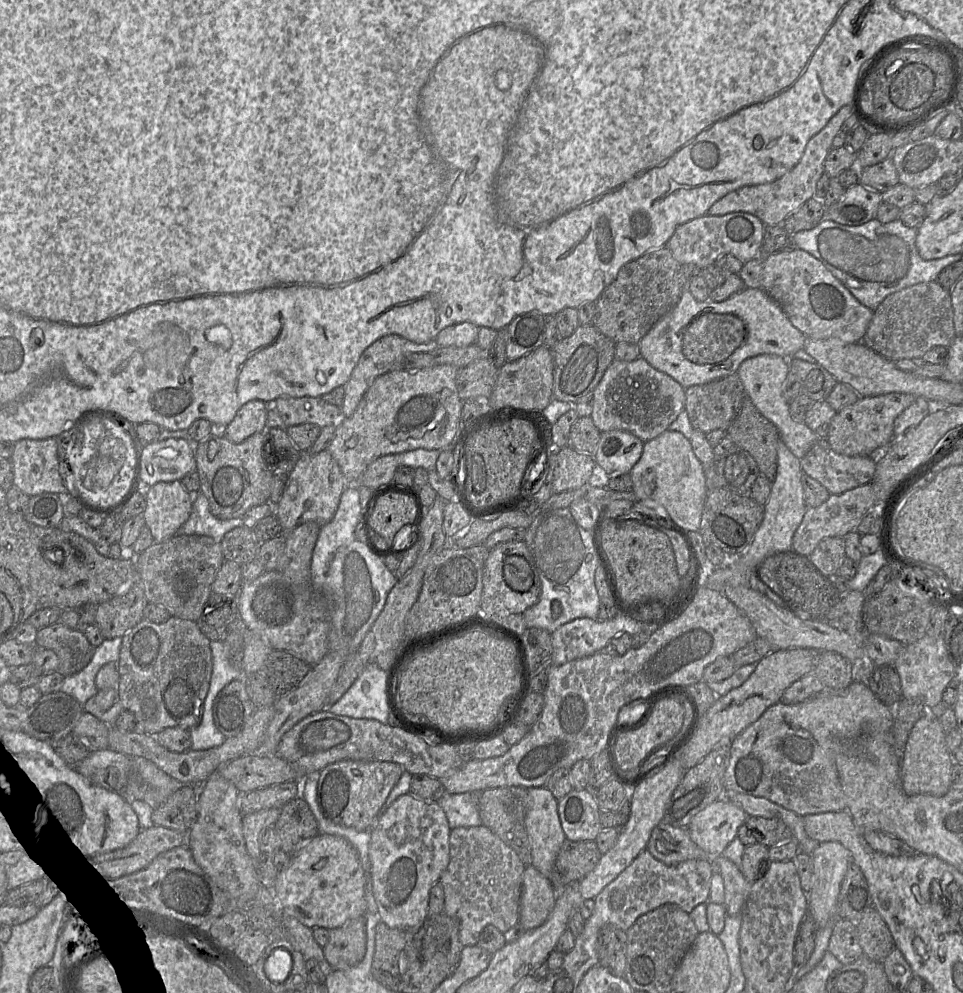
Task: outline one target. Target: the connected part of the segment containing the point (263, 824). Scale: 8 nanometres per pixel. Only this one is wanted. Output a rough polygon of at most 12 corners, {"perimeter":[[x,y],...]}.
{"perimeter":[[281,809],[259,810],[243,817],[246,849],[261,855],[260,836],[274,827]]}

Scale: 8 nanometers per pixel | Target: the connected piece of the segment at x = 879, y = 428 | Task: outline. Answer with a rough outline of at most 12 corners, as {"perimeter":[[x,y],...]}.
{"perimeter":[[860,397],[837,411],[826,440],[838,454],[870,456],[894,437],[916,397]]}

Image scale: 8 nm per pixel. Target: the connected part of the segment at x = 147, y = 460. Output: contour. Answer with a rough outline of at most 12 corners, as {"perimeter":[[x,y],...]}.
{"perimeter":[[194,444],[141,445],[137,484],[180,481],[194,471]]}

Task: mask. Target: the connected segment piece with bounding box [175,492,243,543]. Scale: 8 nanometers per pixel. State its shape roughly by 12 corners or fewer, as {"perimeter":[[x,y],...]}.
{"perimeter":[[201,492],[175,535],[209,536],[220,543],[241,518],[216,518]]}

